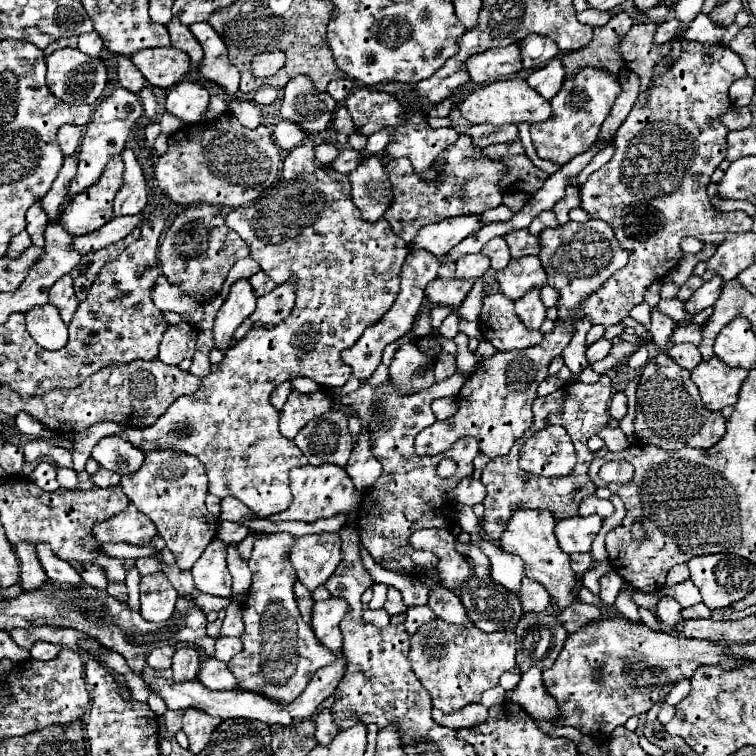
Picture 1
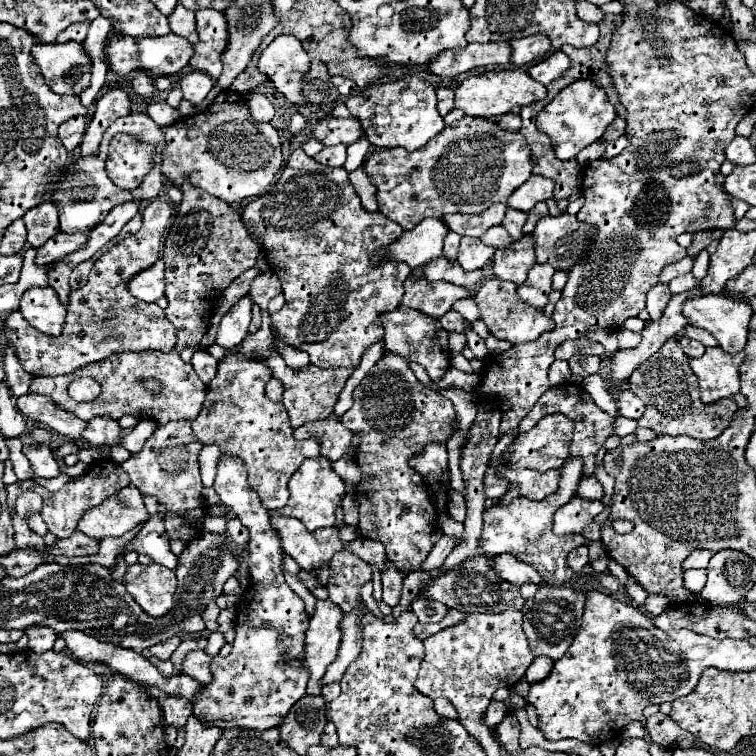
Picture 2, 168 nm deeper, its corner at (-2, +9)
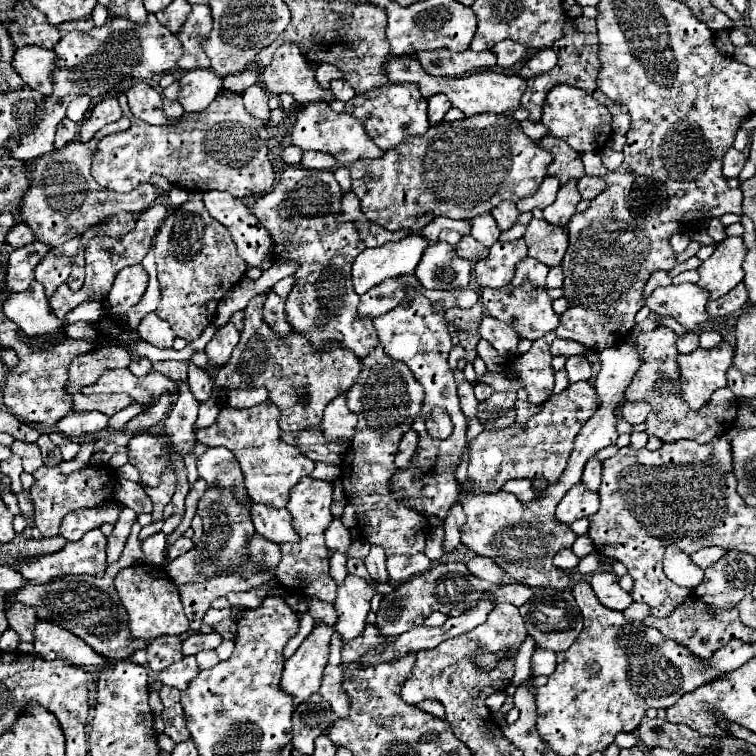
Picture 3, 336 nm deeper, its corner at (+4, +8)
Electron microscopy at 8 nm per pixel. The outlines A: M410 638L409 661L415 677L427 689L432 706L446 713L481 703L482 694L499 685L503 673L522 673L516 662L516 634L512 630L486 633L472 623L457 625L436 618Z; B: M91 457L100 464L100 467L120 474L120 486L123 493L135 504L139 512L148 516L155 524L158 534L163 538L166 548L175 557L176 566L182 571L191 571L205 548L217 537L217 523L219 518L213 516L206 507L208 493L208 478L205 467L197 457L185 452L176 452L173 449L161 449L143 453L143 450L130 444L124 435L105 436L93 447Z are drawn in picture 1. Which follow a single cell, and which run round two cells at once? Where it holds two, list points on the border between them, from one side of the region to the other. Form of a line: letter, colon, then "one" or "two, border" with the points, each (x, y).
A: one
B: two, border (144, 453), (142, 464), (135, 471), (121, 476)

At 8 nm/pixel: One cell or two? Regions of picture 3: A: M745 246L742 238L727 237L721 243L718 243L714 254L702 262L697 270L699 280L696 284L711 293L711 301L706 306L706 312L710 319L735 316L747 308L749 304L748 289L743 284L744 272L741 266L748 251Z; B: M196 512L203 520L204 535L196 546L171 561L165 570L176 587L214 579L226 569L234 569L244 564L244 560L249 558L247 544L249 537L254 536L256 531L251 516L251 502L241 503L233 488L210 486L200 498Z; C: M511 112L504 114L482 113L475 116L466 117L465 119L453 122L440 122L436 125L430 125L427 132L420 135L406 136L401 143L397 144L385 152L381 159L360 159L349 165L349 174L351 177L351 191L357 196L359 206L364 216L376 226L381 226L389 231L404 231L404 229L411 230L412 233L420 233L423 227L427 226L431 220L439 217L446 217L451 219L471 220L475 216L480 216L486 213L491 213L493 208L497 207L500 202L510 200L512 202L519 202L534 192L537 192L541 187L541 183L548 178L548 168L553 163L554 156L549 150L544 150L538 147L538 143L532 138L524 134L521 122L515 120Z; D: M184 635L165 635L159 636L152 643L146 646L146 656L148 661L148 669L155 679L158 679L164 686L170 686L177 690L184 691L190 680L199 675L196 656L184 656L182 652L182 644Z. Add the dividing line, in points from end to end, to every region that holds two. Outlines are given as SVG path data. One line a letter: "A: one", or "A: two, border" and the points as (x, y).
A: two, border (742, 283), (737, 283), (723, 295), (711, 300)
B: one
C: one
D: two, border (184, 656), (169, 665), (154, 675)

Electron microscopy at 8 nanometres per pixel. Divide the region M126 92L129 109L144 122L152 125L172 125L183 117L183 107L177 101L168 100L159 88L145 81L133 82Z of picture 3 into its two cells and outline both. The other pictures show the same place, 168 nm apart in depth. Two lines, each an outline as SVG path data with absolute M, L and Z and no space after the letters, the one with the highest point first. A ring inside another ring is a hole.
M145 81L133 82L131 88L126 92L129 109L144 122L152 125L172 125L178 119L168 119L163 112L162 91Z
M162 97L163 112L168 119L180 119L183 117L184 112L183 107L177 101L168 100L166 97Z

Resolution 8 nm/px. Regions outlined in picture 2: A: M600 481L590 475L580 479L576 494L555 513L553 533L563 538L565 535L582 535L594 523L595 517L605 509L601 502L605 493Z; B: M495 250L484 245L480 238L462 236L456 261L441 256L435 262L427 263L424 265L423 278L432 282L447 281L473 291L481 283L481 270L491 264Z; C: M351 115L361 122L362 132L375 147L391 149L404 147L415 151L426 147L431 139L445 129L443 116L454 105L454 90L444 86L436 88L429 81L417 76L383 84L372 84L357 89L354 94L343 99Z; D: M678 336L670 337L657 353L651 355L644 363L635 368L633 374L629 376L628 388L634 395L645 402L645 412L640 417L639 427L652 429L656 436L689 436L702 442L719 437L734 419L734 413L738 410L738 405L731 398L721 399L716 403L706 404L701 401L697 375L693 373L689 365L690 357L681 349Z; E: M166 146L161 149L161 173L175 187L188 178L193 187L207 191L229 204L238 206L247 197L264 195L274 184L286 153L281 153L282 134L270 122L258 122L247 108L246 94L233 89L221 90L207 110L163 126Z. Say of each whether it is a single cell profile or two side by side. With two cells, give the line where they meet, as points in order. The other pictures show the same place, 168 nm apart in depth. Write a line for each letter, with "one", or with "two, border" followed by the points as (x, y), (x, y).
A: two, border (576, 493), (580, 498), (600, 501)
B: two, border (456, 259), (465, 270), (476, 268), (480, 270)
C: two, border (436, 88), (435, 106), (442, 116)
D: one
E: one

